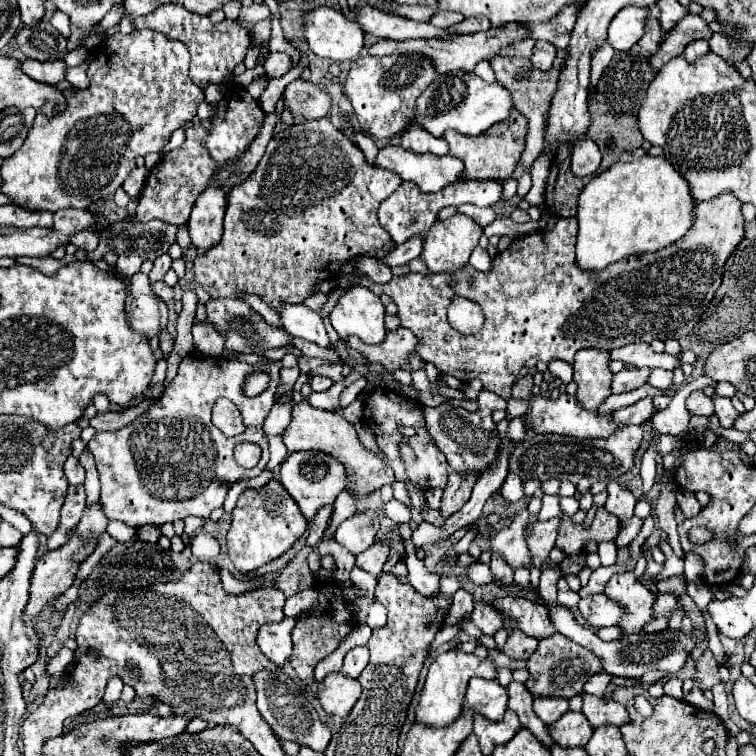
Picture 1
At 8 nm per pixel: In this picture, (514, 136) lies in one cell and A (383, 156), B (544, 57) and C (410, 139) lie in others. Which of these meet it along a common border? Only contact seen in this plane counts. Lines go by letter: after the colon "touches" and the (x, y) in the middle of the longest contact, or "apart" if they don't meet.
A: touches (461, 162)
B: apart
C: touches (447, 144)

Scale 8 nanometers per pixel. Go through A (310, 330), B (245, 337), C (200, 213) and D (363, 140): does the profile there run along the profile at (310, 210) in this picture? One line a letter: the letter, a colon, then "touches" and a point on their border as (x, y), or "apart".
A: touches (288, 302)
B: touches (224, 297)
C: touches (222, 227)
D: touches (363, 153)

